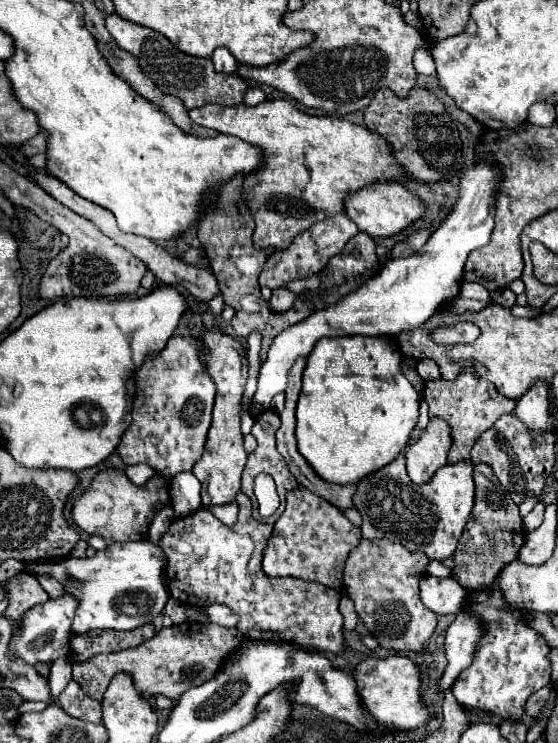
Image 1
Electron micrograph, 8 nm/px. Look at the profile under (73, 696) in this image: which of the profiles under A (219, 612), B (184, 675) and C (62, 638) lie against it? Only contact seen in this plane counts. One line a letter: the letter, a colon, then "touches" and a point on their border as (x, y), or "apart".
A: apart
B: touches (85, 691)
C: apart

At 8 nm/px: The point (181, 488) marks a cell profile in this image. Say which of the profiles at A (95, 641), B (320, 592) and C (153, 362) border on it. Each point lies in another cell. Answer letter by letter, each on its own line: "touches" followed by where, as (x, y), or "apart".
A: apart
B: touches (189, 513)
C: touches (178, 472)

